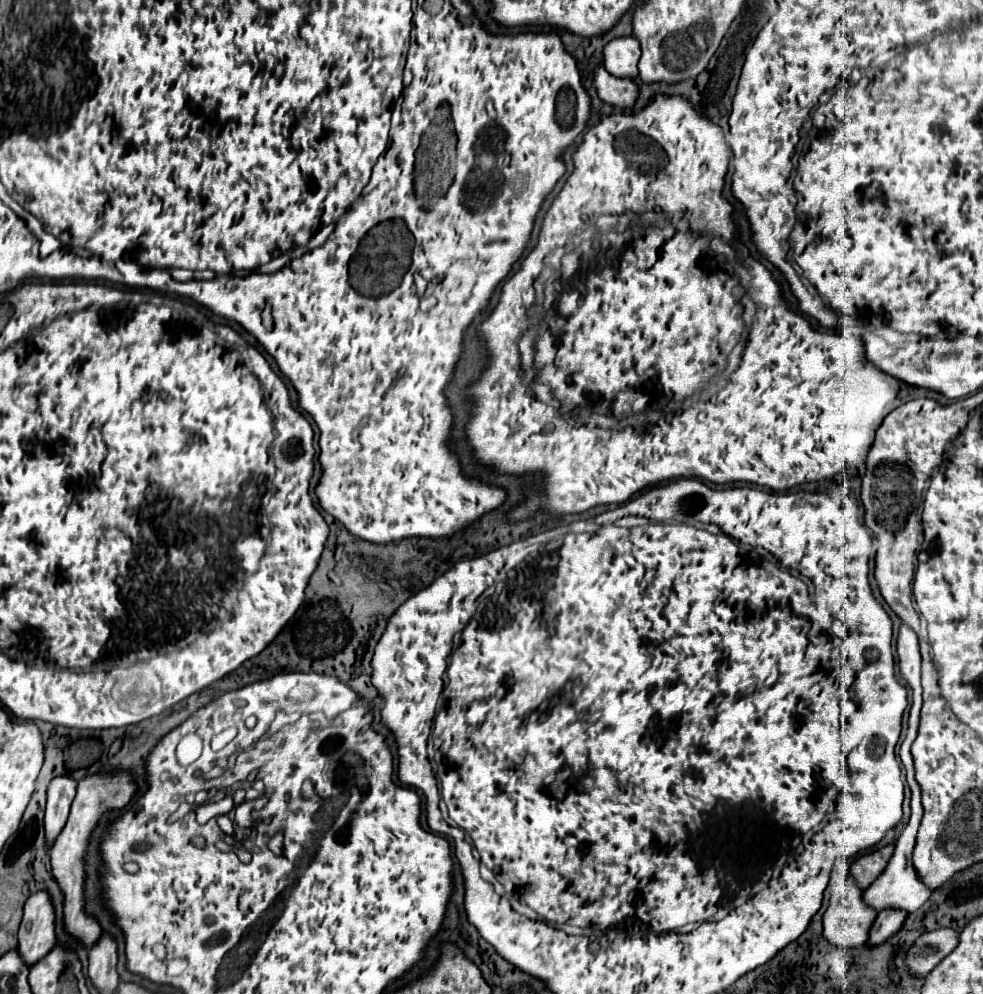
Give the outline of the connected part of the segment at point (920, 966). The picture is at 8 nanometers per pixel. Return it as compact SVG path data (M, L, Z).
M955 930L925 932L907 954L907 968L915 976L927 976L955 946L959 936Z

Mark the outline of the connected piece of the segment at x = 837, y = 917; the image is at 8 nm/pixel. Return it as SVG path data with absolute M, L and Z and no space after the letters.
M851 878L833 888L829 908L823 914L823 936L831 946L851 950L867 942L869 928L877 914L863 906L861 896L861 890Z

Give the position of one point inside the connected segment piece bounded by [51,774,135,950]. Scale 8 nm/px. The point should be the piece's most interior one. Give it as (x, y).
(95, 794)

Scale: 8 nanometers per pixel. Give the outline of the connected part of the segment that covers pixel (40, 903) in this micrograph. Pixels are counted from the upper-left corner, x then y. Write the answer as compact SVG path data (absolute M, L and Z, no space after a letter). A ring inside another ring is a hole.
M35 892L25 902L25 914L19 928L17 952L31 968L55 946L55 910L47 892Z

